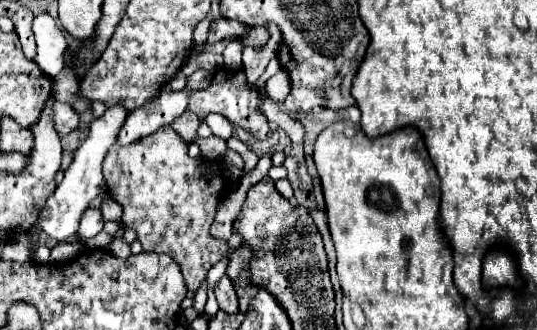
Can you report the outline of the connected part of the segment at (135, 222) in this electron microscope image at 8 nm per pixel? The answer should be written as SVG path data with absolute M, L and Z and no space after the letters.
M161 127L157 133L143 137L127 147L113 145L109 153L105 155L103 161L103 175L107 181L107 193L123 207L123 227L135 229L137 239L143 245L145 253L165 253L177 261L181 267L185 285L191 293L195 293L201 283L207 277L207 271L219 263L221 259L229 259L227 267L227 277L231 281L237 281L243 271L249 269L249 245L239 245L239 247L229 247L227 241L217 239L211 235L211 223L217 215L217 207L225 193L229 191L229 179L225 179L223 165L225 161L207 161L201 155L199 157L189 157L187 155L187 143L171 129L171 127Z

